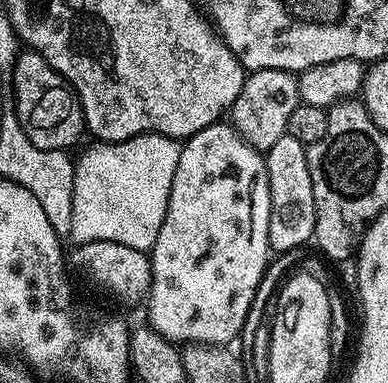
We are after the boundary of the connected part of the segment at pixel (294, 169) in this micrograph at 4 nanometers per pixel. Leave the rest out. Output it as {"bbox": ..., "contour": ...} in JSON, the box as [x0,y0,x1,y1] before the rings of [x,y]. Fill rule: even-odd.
{"bbox":[265,134,315,250],"contour":[[[283,134],[273,148],[265,151],[267,175],[269,176],[269,244],[271,250],[295,250],[310,243],[315,236],[315,197],[313,180],[309,176],[307,147],[301,140]]]}

